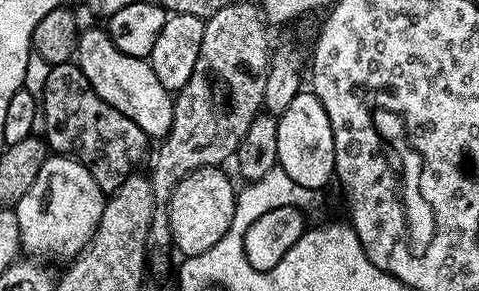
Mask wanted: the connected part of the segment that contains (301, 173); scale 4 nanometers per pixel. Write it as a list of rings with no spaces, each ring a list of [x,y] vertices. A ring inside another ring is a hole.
[[[302,92],[287,104],[287,108],[277,118],[279,128],[279,152],[277,153],[278,167],[288,181],[295,181],[305,188],[324,191],[324,186],[334,181],[335,178],[335,144],[333,143],[333,133],[327,112],[323,104],[312,92]]]

